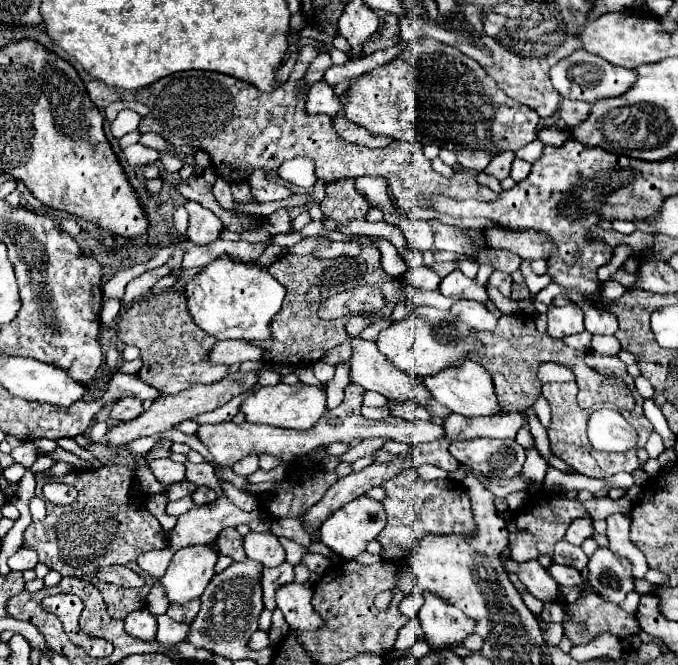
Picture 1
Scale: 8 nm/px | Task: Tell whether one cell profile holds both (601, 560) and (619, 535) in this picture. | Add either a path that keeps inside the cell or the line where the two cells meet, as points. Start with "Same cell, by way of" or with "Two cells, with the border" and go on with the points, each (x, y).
Two cells, with the border (607, 548), (610, 548), (612, 553), (618, 554), (630, 561), (635, 578)

